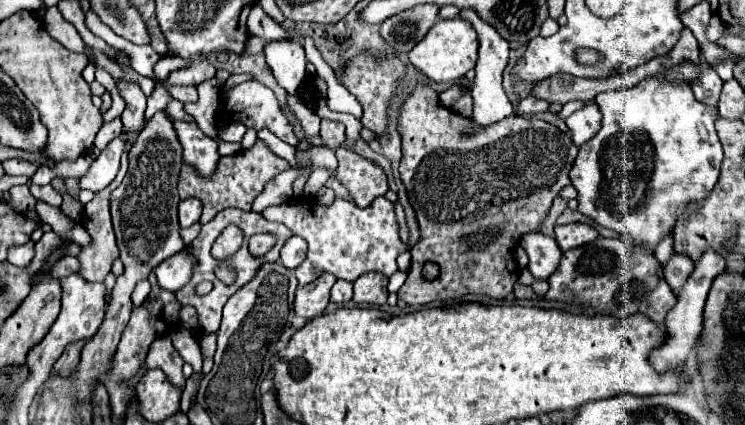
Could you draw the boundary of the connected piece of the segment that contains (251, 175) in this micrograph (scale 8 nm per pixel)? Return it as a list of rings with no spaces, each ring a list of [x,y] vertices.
[[[259,139],[251,147],[251,149],[243,149],[235,155],[229,155],[229,157],[221,157],[219,161],[219,169],[215,171],[215,177],[209,177],[209,179],[203,179],[195,173],[195,169],[191,169],[189,165],[183,165],[181,169],[181,175],[179,175],[179,195],[181,199],[187,199],[187,197],[199,197],[201,203],[203,203],[203,215],[201,215],[201,223],[207,223],[211,221],[219,211],[227,209],[227,207],[239,207],[239,209],[251,209],[251,203],[253,199],[263,191],[263,187],[273,179],[277,177],[279,173],[287,171],[291,165],[277,157],[275,153],[271,153],[267,149],[267,145]]]

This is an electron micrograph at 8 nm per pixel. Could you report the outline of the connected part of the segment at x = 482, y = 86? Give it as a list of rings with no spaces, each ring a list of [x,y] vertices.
[[[461,9],[459,17],[467,23],[473,25],[473,29],[477,31],[477,39],[479,39],[479,57],[477,57],[477,65],[475,65],[475,81],[471,87],[471,97],[473,97],[473,115],[471,119],[477,125],[491,125],[495,121],[501,121],[505,117],[509,117],[513,113],[513,105],[507,97],[507,93],[501,87],[501,75],[503,69],[509,61],[509,43],[495,31],[495,27],[487,25],[487,21],[475,11],[475,9]]]

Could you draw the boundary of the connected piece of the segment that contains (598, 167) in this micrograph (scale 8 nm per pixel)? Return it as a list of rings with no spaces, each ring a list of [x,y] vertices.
[[[647,77],[631,89],[599,93],[595,103],[603,113],[601,129],[591,141],[579,147],[579,155],[569,173],[571,185],[579,191],[577,209],[599,225],[619,231],[631,241],[641,241],[641,245],[653,251],[655,245],[673,231],[685,205],[705,199],[719,179],[723,161],[723,149],[715,131],[719,111],[713,105],[699,103],[687,83],[659,77]]]

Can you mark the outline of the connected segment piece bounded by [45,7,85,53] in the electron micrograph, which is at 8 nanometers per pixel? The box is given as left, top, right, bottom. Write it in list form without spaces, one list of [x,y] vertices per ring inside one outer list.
[[[49,7],[49,9],[45,11],[45,27],[47,27],[47,31],[49,31],[61,45],[65,45],[69,51],[85,53],[85,43],[83,43],[83,39],[79,37],[77,29],[63,19],[63,15],[59,13],[57,7]]]

